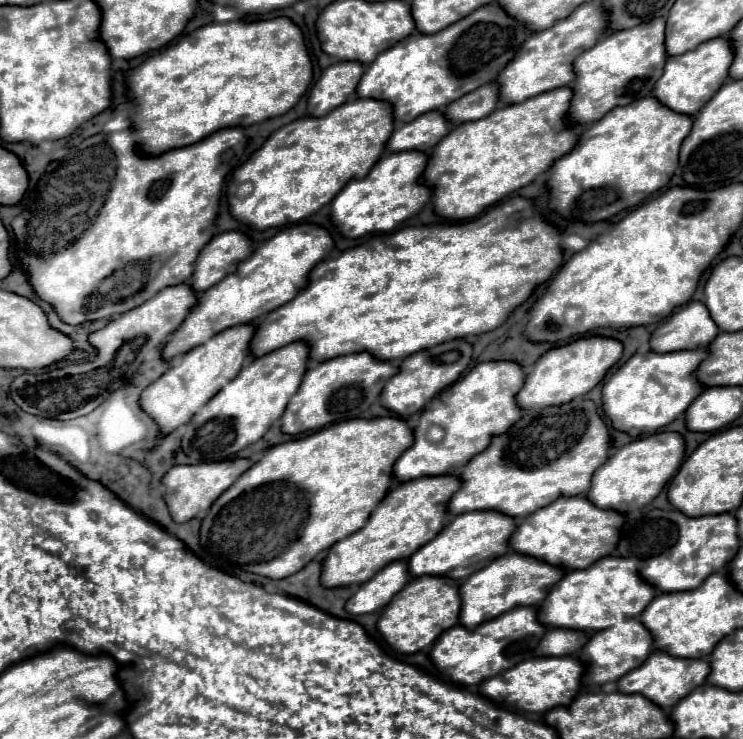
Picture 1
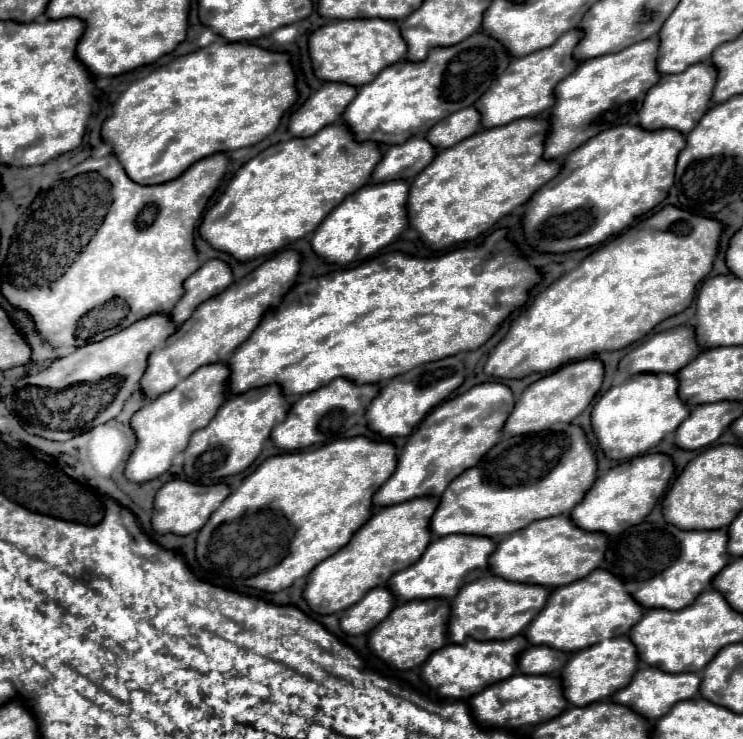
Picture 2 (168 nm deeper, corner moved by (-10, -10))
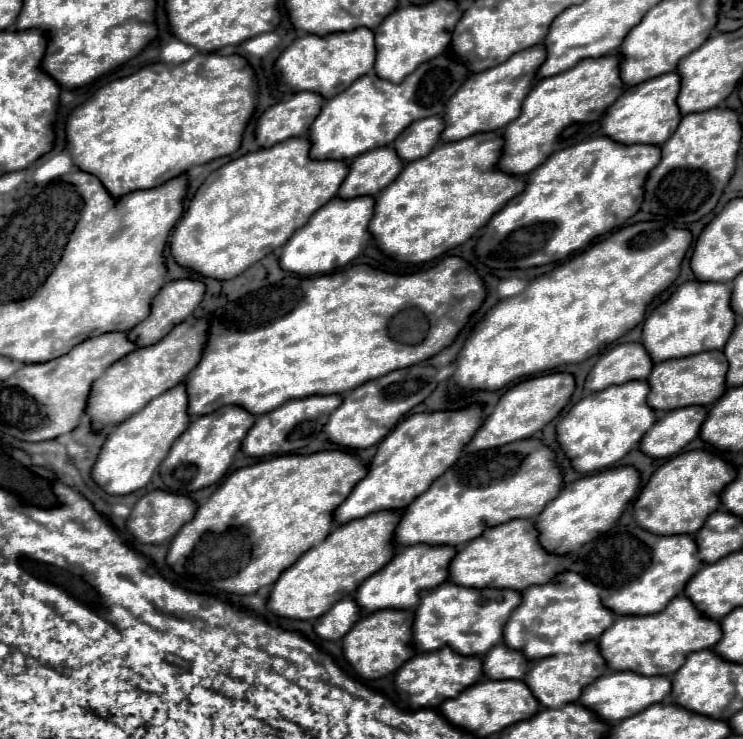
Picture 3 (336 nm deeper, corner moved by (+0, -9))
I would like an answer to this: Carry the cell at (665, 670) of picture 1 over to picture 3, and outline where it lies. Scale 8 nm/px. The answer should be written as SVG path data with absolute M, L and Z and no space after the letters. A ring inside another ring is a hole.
M608 671L604 673L600 679L596 679L596 683L588 685L584 689L584 695L580 697L580 705L588 707L590 711L594 711L600 719L604 719L606 723L618 723L622 719L628 719L640 711L644 711L646 707L660 703L664 697L668 697L672 691L672 681L664 675L654 675L654 677L646 677L634 671Z

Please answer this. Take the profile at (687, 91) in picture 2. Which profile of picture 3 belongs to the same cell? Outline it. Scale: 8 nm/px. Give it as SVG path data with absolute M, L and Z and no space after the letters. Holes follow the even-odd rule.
M676 71L664 73L656 79L648 79L636 87L628 87L622 97L616 99L612 107L608 107L608 115L604 115L602 133L618 143L654 143L664 145L664 139L676 131L676 123L680 123L680 107L676 107L676 95L680 93L680 75Z

